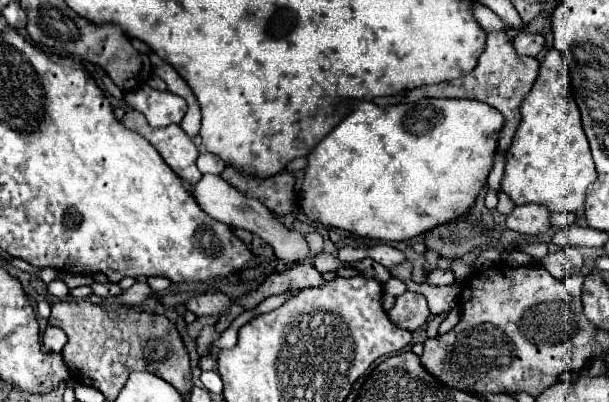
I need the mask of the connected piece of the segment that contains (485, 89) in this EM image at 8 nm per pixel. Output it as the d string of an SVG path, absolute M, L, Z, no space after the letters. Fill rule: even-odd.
M491 31L491 33L487 33L487 43L479 57L479 63L469 75L465 75L463 79L453 81L453 83L437 83L437 85L417 87L417 89L409 91L407 97L403 97L400 103L416 103L422 98L465 98L483 101L483 103L495 107L505 117L505 123L499 131L497 149L507 151L511 145L513 133L521 121L519 105L523 101L523 95L529 93L529 89L533 87L533 83L539 75L539 61L535 57L523 57L513 49L515 47L513 47L511 39L505 35L505 31ZM447 85L459 85L459 89L449 89Z

